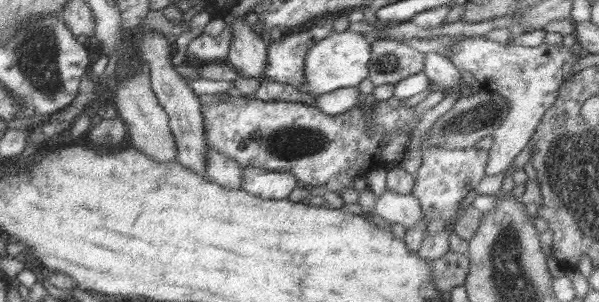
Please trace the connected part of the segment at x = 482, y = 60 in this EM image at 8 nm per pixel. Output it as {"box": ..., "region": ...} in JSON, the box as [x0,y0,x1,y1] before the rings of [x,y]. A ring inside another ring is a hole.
{"box":[445,35,582,174],"region":[[[486,35],[476,38],[461,38],[449,46],[445,57],[459,70],[472,74],[474,80],[490,87],[509,102],[509,109],[496,130],[490,134],[492,146],[487,150],[487,164],[484,174],[498,174],[514,161],[514,156],[530,144],[530,137],[541,121],[544,111],[556,100],[557,90],[562,78],[581,57],[582,53],[575,48],[563,45],[548,45],[541,42],[536,47],[500,43],[499,40],[488,40]]]}

